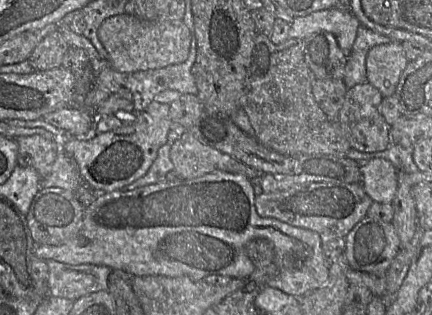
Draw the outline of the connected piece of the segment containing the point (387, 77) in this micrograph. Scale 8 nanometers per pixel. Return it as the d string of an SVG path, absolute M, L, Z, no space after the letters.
M401 42L376 45L366 55L365 81L383 97L392 96L408 62Z

